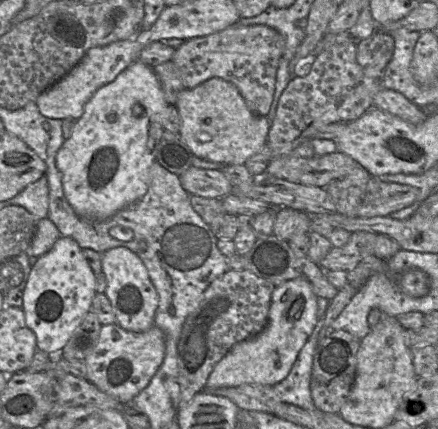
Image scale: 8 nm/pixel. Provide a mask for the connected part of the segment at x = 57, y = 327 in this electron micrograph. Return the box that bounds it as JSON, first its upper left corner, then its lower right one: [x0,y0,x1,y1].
[22,236,96,356]

